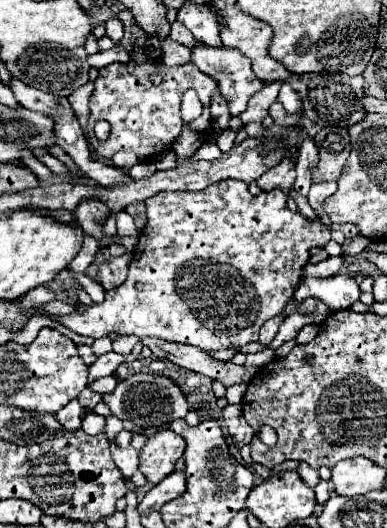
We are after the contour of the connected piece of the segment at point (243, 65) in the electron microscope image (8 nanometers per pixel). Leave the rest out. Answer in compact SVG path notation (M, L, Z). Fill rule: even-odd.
M195 41L195 47L191 47L191 61L203 71L213 75L213 79L219 85L221 95L225 97L227 105L229 105L229 113L233 117L241 115L247 109L247 101L251 99L251 93L257 93L263 89L263 81L257 79L257 75L251 69L251 63L245 55L241 55L237 49L229 49L229 47L207 47L201 41Z

